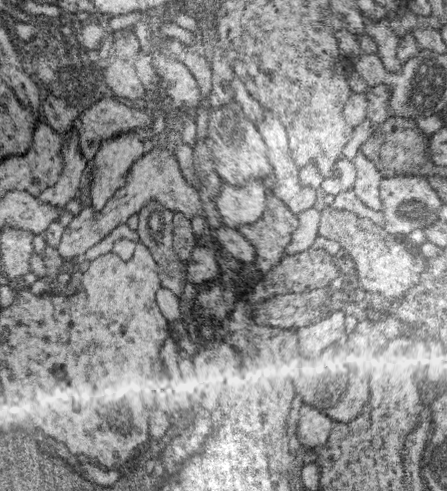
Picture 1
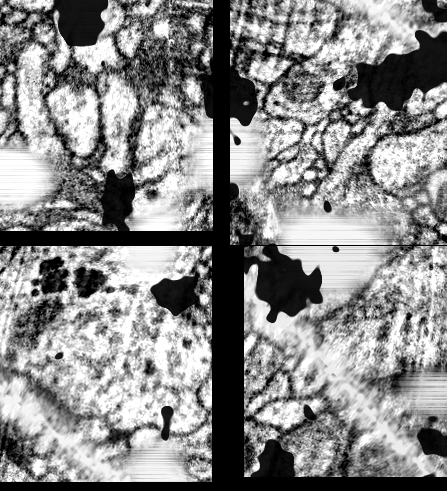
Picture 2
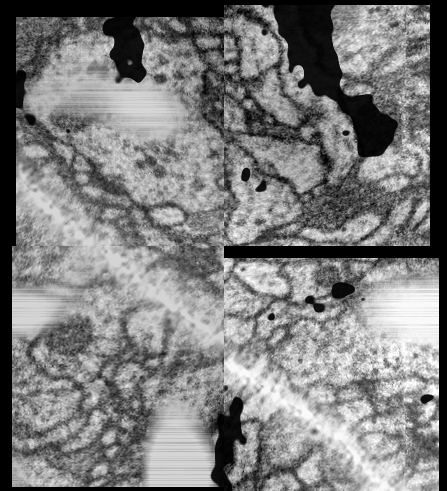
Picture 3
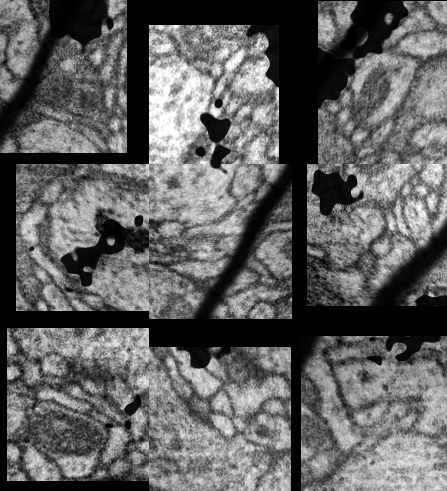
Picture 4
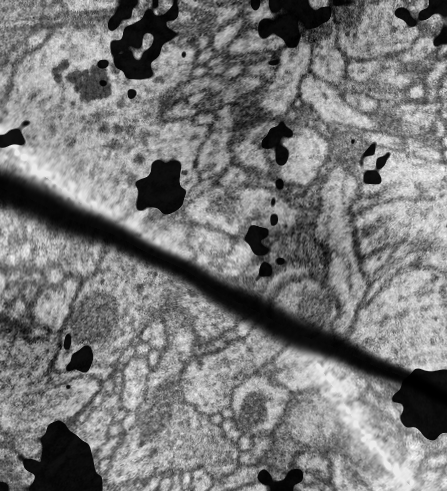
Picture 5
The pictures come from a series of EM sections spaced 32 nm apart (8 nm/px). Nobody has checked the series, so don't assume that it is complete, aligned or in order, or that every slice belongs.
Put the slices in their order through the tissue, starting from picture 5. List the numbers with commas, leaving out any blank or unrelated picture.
5, 4, 2, 1, 3

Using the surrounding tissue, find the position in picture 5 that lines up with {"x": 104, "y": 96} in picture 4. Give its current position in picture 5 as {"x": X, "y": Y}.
{"x": 433, "y": 120}

